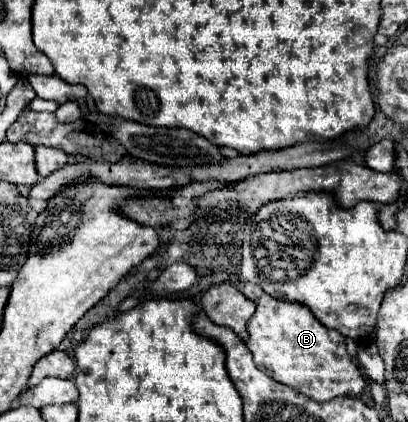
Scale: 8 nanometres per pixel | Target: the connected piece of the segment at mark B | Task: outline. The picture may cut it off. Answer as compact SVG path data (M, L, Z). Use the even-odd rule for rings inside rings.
M244 283L240 289L256 303L256 313L248 323L246 347L260 371L314 401L330 401L340 395L360 395L366 382L346 351L346 339L338 331L326 329L310 309L300 303L278 301L252 283Z

